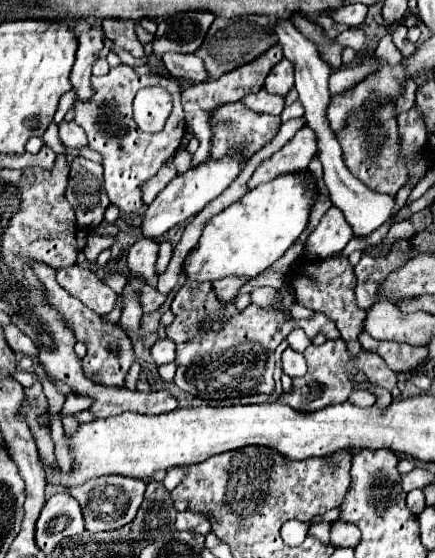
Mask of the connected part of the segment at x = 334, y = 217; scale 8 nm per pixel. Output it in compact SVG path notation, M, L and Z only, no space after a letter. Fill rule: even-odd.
M331 206L317 228L311 232L307 244L305 244L305 256L313 258L329 258L333 254L339 254L347 242L353 238L353 230L345 222L343 212L339 208Z

